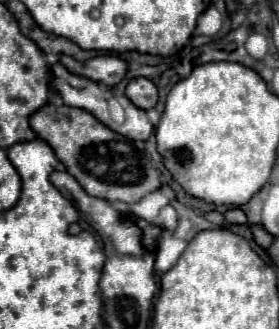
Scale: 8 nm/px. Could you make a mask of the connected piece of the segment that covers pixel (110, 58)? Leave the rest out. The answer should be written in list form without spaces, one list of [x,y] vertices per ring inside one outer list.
[[[60,55],[60,63],[70,73],[92,79],[96,83],[104,83],[108,87],[114,87],[116,83],[120,83],[126,73],[126,63],[114,55],[100,55],[100,57],[84,61],[84,63],[72,59],[70,55]]]

